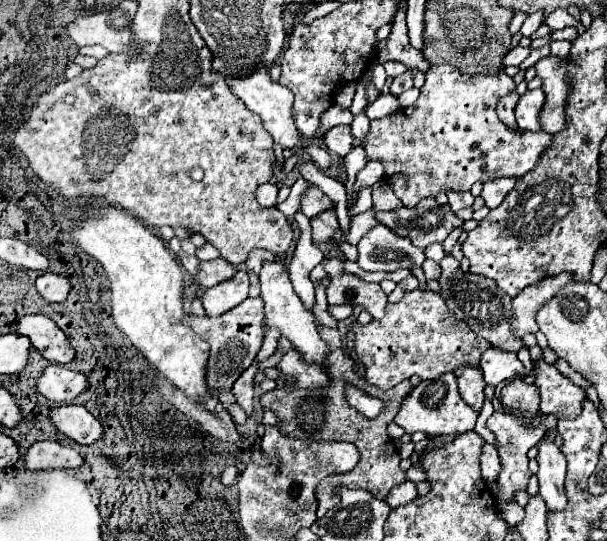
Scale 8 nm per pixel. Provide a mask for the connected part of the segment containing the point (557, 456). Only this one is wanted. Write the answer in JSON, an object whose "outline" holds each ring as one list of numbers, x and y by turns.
{"outline":[[543,437,537,445,537,463,539,463,539,495,545,499,551,511,565,509,565,455,561,449,547,437]]}

